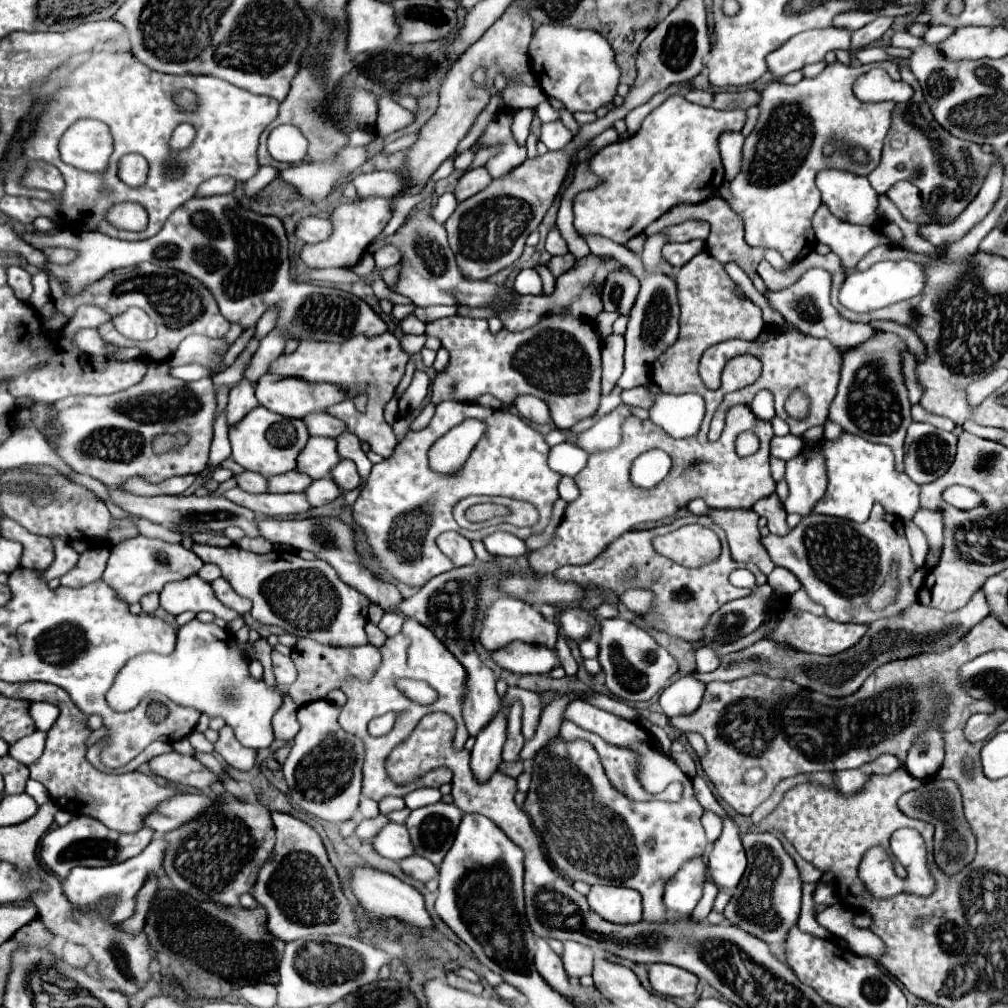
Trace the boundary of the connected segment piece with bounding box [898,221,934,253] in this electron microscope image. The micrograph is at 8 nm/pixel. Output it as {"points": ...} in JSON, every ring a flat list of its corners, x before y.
{"points":[[900,221,898,227,904,231,904,239,900,243,900,247,904,247,906,251,914,251,914,253,932,253,934,245,930,245,926,239,922,239,918,235,918,227,916,223,910,221]]}

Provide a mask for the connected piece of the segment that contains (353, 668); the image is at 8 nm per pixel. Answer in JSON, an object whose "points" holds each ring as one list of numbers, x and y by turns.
{"points":[[298,639,298,643,292,649,292,661,298,669,298,679,288,687,288,691,296,703,306,705,324,699,328,691,338,689,342,679,348,675,354,675,362,681,370,679,372,671,376,671,376,667,380,665,380,651,370,643,360,647,332,647,316,643,312,639]]}

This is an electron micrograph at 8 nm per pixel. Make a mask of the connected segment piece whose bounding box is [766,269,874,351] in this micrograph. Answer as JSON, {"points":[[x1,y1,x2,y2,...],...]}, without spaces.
{"points":[[810,269,792,287,782,289,782,291,768,291,766,299,796,329,800,329,800,331,804,331,806,335,812,335,812,337,832,339,832,343,836,343,836,347,846,351,848,347,854,347,854,345,866,341,874,333,874,329,868,323,852,323,852,321,844,319,832,307,832,303,830,303,830,283,832,283,830,275,824,269]]}

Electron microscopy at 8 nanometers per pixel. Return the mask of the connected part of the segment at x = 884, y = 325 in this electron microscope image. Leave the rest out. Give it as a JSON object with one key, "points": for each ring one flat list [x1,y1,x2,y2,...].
{"points":[[873,321,871,325,876,330,896,333,902,337,902,339,906,341,908,351,914,355,918,361,922,361,926,358,924,344,910,326,892,321]]}

